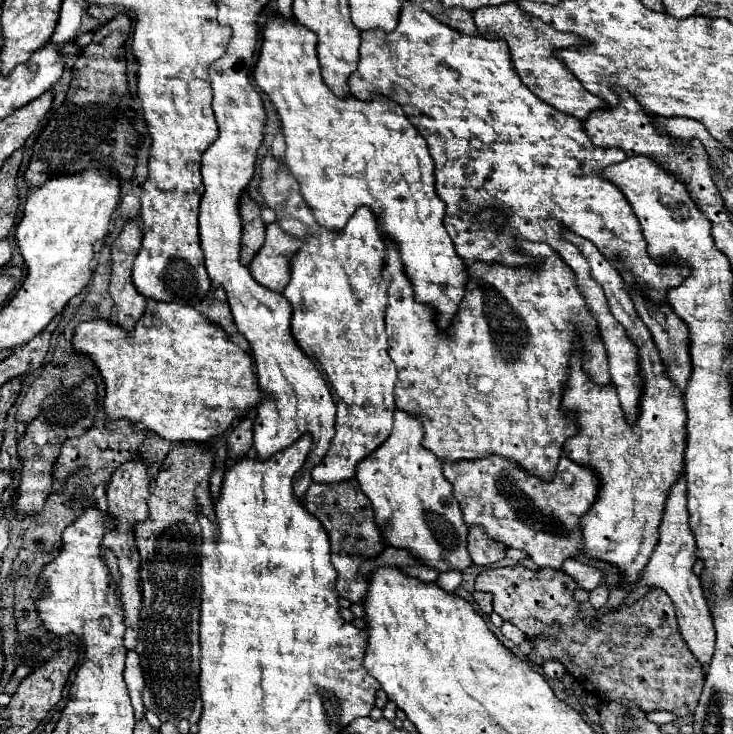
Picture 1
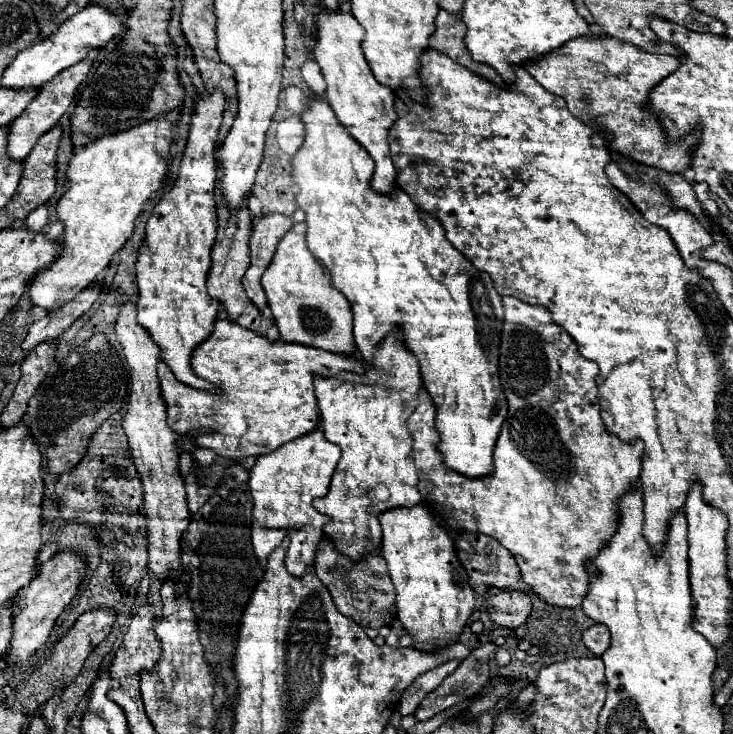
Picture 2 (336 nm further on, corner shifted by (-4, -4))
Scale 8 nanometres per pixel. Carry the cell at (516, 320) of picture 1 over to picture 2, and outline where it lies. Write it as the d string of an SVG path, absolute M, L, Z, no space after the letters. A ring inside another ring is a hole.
M502 297L504 329L500 339L500 383L508 401L508 415L502 423L494 447L494 471L484 477L466 477L444 465L438 451L440 433L436 429L436 405L426 389L418 391L416 409L406 427L412 435L414 463L418 471L418 491L422 499L438 511L446 523L468 533L484 533L498 539L516 559L522 579L552 605L576 607L588 591L584 563L592 559L608 537L616 531L618 499L624 491L638 487L642 441L622 441L612 435L600 417L596 395L598 365L580 357L578 345L552 321L542 305L530 305L516 297Z

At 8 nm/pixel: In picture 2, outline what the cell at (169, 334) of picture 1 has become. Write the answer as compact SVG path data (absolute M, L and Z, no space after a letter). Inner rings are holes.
M218 319L214 323L214 331L210 333L210 337L204 339L192 351L190 365L198 377L210 381L216 389L220 389L220 393L202 391L202 389L184 385L182 381L178 381L174 377L174 373L168 369L166 361L160 357L158 359L158 379L160 379L162 397L168 407L168 427L172 427L178 437L188 435L190 431L206 429L204 433L200 433L192 439L194 445L208 447L216 455L222 455L228 459L240 457L234 461L242 461L242 457L246 459L246 457L258 457L258 455L270 453L270 451L278 449L280 445L310 433L318 425L320 413L318 413L318 405L316 405L316 397L314 397L312 375L330 377L344 369L362 373L360 359L354 359L348 355L336 355L336 353L328 353L324 349L304 347L304 345L296 345L296 343L284 343L284 341L272 343L266 337L260 337L260 335L240 327L238 323L230 323L228 319Z

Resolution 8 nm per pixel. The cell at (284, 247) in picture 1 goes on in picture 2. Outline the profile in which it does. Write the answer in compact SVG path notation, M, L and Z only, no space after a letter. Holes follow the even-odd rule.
M294 223L280 239L274 259L262 275L262 287L282 341L318 347L330 353L354 351L350 303L332 287L328 269L306 247L306 223Z

